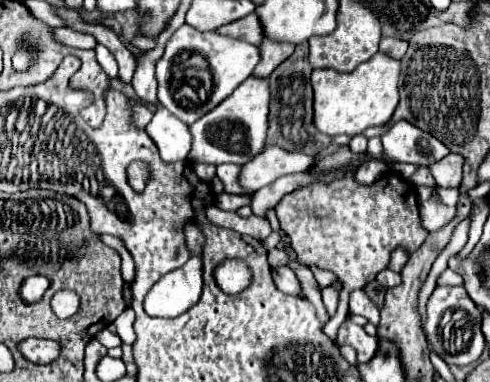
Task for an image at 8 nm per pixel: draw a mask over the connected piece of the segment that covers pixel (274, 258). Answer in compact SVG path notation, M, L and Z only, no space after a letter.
M273 248L273 250L269 252L269 264L271 264L271 266L287 266L287 264L291 264L293 260L297 260L297 256L293 254L291 248L287 248L287 250Z

